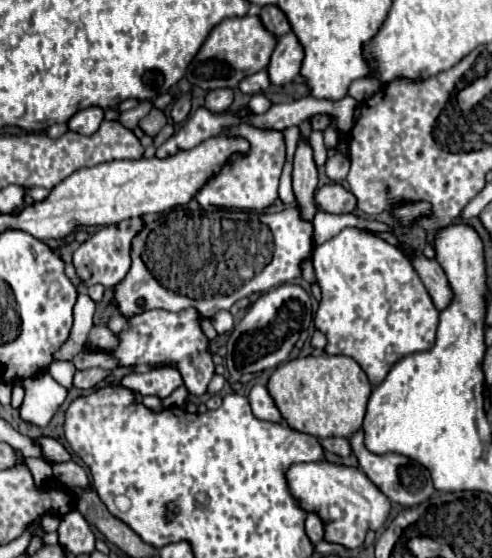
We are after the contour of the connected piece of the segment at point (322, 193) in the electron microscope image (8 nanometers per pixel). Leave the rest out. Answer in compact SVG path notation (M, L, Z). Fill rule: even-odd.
M331 183L331 185L317 189L315 201L319 209L325 213L351 213L357 203L355 195L339 183Z

